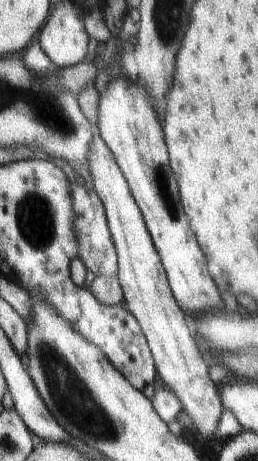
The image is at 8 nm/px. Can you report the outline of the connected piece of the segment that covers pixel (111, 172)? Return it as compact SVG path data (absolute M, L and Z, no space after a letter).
M95 131L89 148L89 172L93 177L94 192L104 207L108 228L118 257L117 278L119 280L127 311L137 320L148 343L156 372L171 390L184 412L195 424L197 432L209 440L218 431L224 407L219 399L217 386L211 381L210 360L198 348L193 330L185 314L171 293L165 270L153 245L140 209L129 191L127 182L103 142Z

